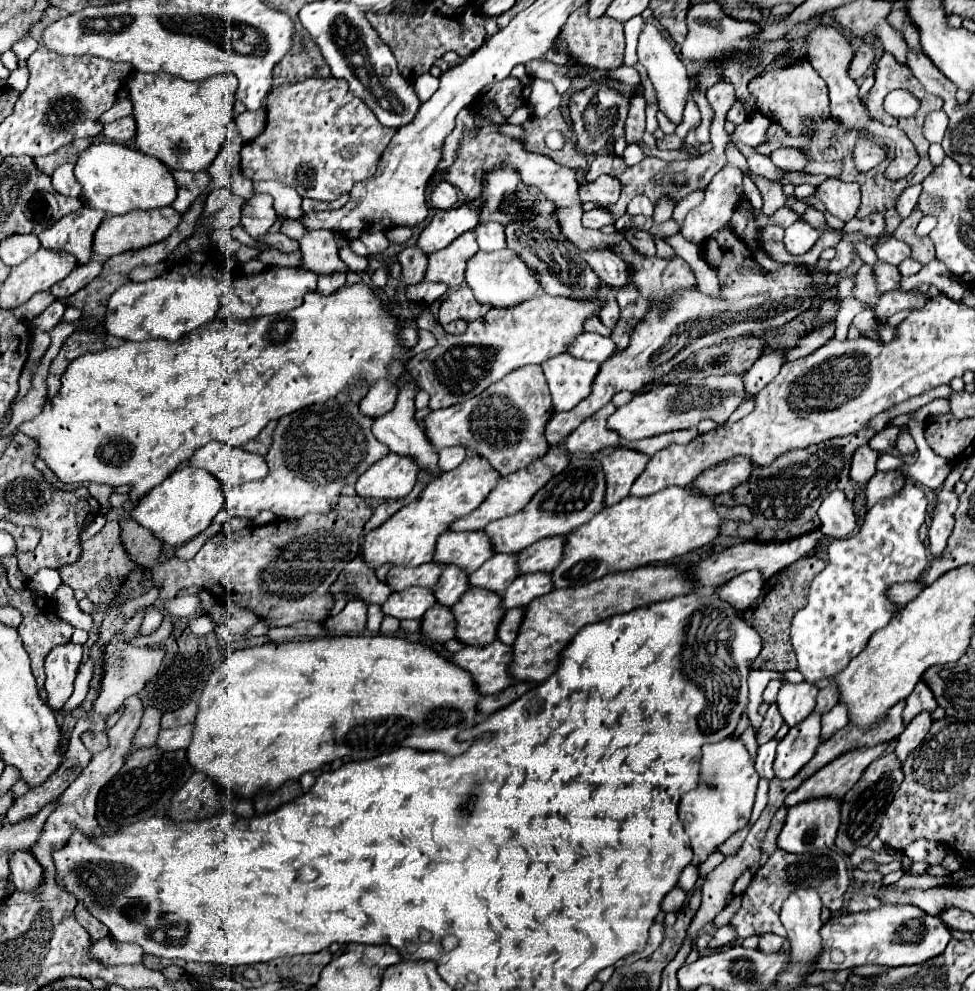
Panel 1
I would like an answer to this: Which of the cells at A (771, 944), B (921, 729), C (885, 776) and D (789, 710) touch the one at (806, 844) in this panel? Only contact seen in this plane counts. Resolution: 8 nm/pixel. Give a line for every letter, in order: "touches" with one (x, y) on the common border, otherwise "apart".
A: apart
B: apart
C: touches (839, 823)
D: apart

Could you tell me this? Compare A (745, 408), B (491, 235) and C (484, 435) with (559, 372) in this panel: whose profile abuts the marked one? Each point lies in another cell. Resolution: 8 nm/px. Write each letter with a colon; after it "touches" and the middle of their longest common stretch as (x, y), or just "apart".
A: apart
B: apart
C: touches (547, 386)

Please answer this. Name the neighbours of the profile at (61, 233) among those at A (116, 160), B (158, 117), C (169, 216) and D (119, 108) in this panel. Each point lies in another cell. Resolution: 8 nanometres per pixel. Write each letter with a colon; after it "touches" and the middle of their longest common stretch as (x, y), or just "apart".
A: touches (95, 209)
B: apart
C: touches (93, 236)
D: apart

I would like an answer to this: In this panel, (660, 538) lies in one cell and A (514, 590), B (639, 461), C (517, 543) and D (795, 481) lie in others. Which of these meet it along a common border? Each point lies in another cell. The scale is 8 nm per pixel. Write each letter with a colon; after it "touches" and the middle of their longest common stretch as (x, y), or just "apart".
A: touches (552, 580)
B: touches (619, 501)
C: touches (587, 521)
D: touches (735, 520)

